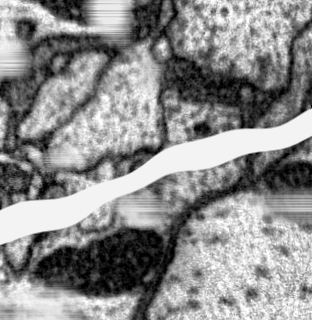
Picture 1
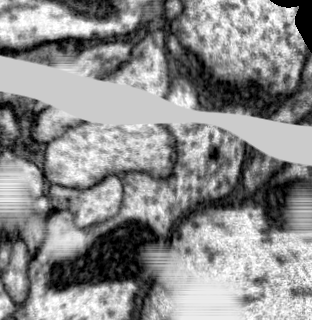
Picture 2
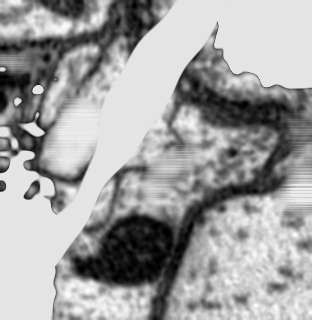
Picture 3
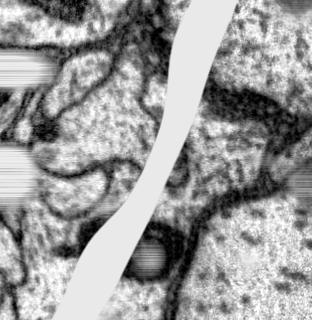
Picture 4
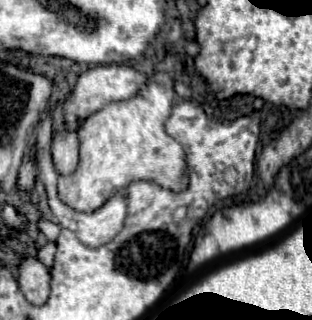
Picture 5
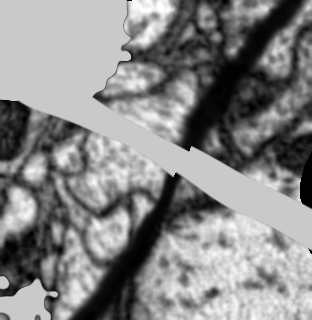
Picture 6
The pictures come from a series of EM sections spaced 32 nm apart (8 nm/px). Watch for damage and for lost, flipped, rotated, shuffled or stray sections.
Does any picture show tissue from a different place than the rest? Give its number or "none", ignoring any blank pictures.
none

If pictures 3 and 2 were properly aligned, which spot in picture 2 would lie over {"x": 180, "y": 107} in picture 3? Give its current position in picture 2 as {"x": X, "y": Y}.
{"x": 174, "y": 79}

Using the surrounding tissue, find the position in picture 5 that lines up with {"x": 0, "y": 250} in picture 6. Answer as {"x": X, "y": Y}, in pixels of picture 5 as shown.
{"x": 0, "y": 249}

